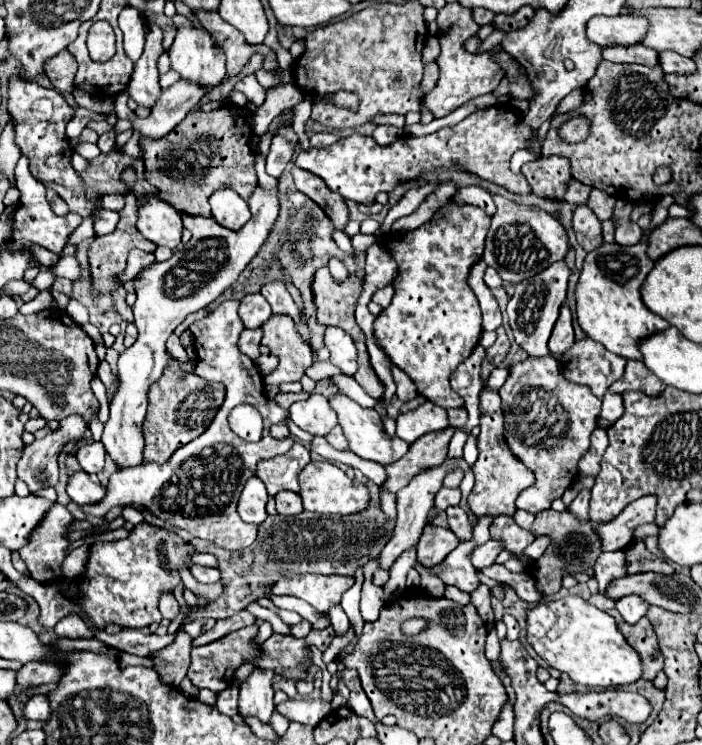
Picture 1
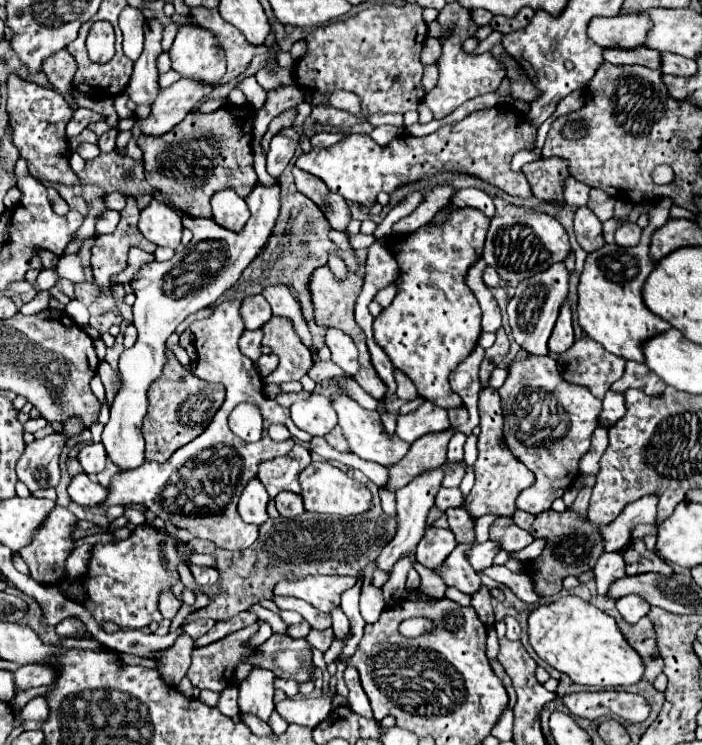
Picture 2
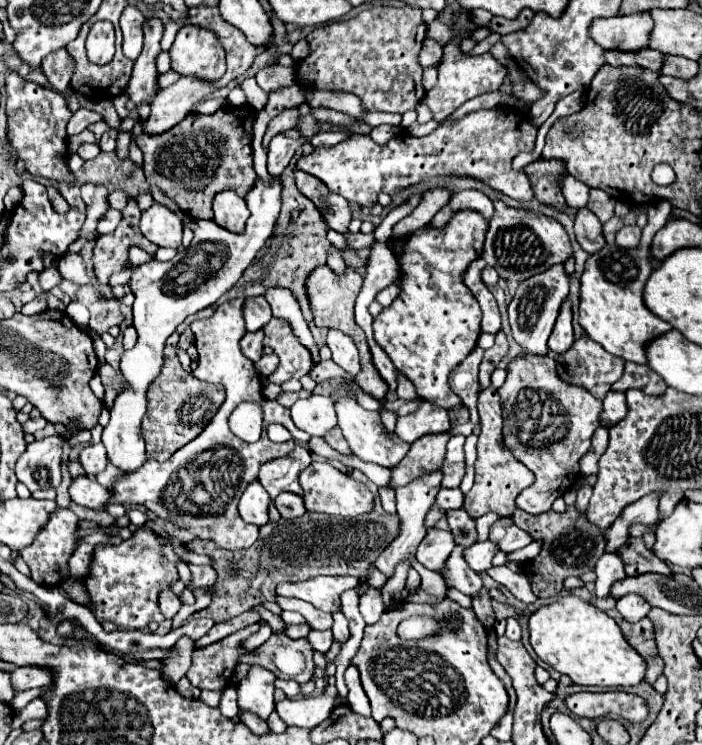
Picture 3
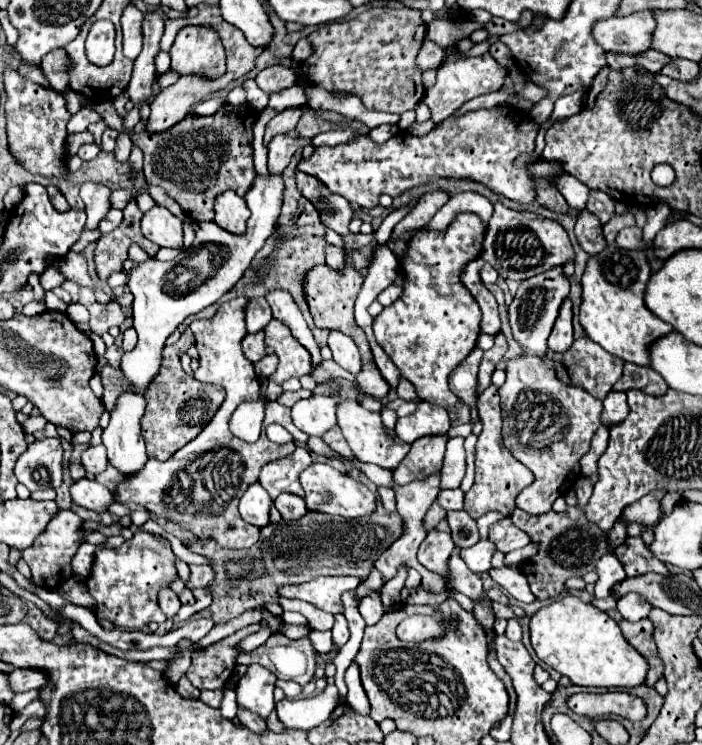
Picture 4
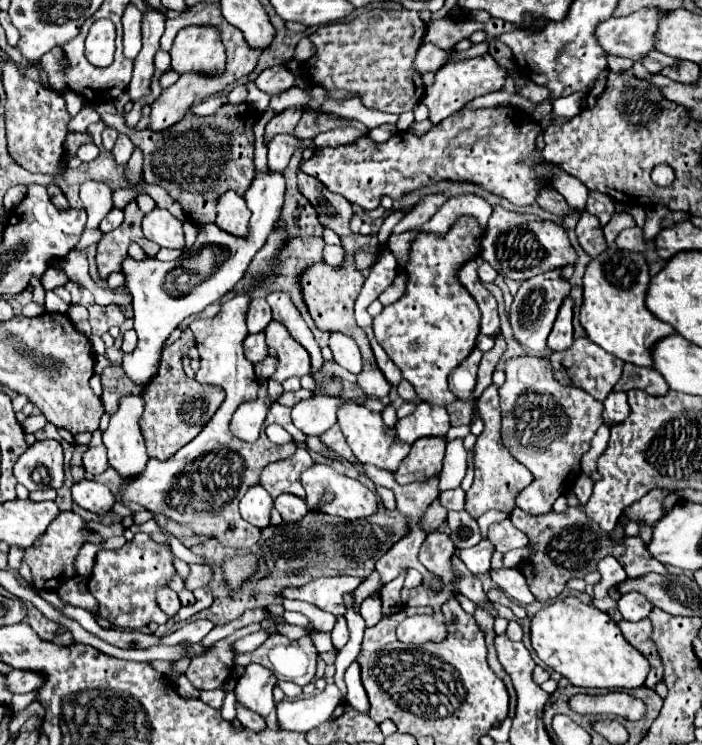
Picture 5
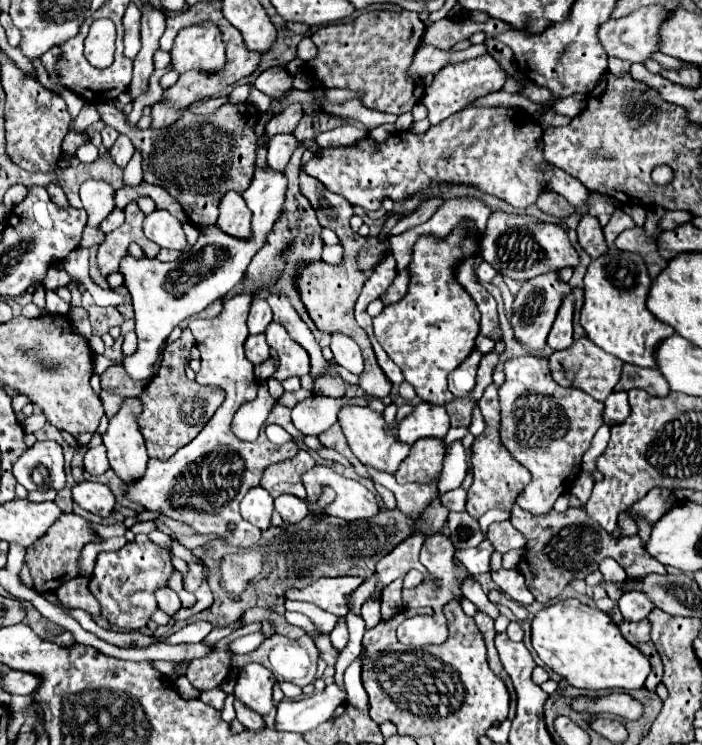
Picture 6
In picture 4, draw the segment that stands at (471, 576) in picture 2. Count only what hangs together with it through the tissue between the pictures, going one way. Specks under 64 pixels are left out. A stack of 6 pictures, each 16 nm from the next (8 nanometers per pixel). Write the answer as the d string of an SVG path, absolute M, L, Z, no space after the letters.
M460 548L454 550L452 560L450 560L450 572L452 572L452 586L456 590L460 590L464 596L468 596L474 602L482 602L484 600L484 592L482 592L482 582L476 574L468 572L468 566L464 564L464 560L460 558Z

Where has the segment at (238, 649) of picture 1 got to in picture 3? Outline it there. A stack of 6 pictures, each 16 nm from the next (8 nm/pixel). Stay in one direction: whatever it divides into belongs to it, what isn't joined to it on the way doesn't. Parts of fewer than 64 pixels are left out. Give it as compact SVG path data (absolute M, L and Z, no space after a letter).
M258 624L246 626L220 642L194 650L192 666L186 672L192 686L200 690L224 690L224 684L230 680L238 664L238 656L242 654L240 642L254 632L258 632Z

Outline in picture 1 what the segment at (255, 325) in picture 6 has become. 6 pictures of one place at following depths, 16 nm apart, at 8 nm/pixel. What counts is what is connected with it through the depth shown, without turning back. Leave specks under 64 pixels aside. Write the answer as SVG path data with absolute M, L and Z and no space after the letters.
M248 294L240 302L240 318L246 324L246 328L260 328L268 318L272 316L272 310L268 308L268 302L262 294Z

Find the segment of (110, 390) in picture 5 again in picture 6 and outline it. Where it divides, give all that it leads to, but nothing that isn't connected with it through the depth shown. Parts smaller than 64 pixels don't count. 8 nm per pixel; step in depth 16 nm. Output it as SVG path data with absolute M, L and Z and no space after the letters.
M122 364L108 368L102 374L100 386L100 402L104 406L104 414L108 416L108 420L116 414L116 408L120 408L120 400L126 400L128 396L138 396L144 388L144 384L136 384L136 380L132 380L128 372L124 372Z

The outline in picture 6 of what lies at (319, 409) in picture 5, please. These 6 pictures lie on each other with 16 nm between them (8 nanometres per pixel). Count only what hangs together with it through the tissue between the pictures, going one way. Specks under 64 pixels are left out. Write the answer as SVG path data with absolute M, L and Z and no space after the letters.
M310 396L310 398L292 408L292 424L302 434L318 436L320 432L328 430L338 420L338 410L342 408L342 404L364 406L366 404L366 396L338 398L338 400L336 398L326 398L326 396Z

